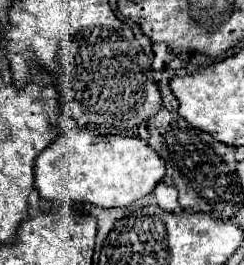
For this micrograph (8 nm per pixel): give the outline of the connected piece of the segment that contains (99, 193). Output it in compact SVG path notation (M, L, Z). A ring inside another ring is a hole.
M87 127L63 131L35 159L35 187L53 203L81 201L99 207L125 207L149 195L165 175L165 161L147 141L127 135L101 135Z

